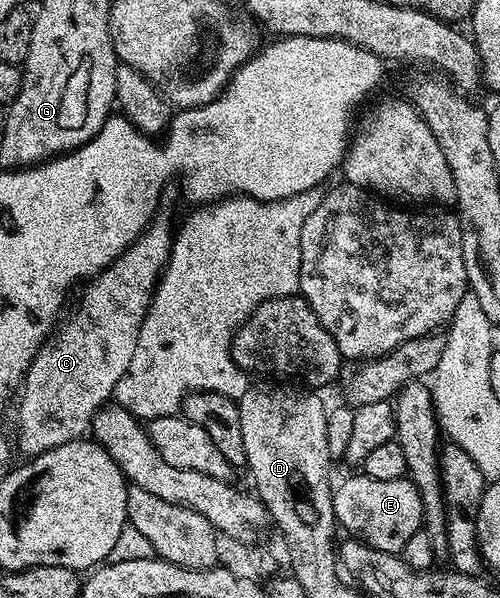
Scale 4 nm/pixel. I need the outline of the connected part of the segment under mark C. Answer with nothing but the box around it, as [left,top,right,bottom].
[17,215,173,459]

